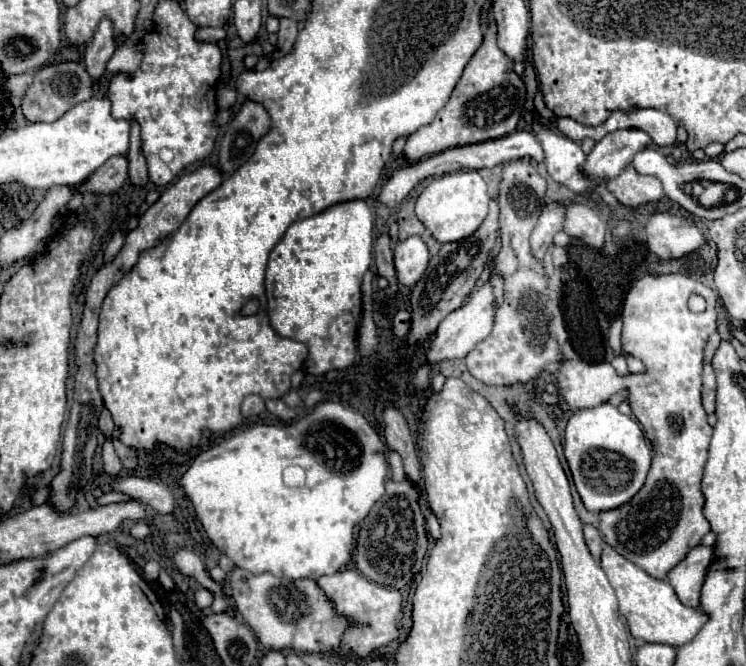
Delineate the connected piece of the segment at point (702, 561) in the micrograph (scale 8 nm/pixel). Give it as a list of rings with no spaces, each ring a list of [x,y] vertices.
[[[696,546],[692,548],[682,562],[678,562],[670,572],[668,580],[674,588],[678,600],[684,606],[696,608],[700,598],[700,588],[704,582],[704,574],[708,564],[712,562],[712,548],[710,546]]]

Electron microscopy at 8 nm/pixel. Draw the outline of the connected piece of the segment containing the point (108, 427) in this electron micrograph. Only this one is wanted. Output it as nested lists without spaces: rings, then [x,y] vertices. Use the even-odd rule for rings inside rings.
[[[104,408],[102,410],[102,416],[100,416],[100,422],[98,422],[98,428],[100,428],[100,432],[102,432],[102,436],[104,438],[108,438],[108,440],[112,440],[114,436],[114,422],[112,422],[112,418],[110,418],[110,412]]]

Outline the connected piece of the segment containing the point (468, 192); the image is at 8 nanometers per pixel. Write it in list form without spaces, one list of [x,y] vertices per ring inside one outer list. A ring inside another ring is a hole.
[[[460,170],[434,178],[416,200],[418,220],[432,232],[438,242],[458,242],[472,236],[488,214],[486,182],[476,170]]]

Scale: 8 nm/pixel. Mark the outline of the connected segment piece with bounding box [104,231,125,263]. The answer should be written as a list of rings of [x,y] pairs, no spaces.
[[[116,231],[113,234],[104,252],[104,263],[108,263],[114,259],[114,256],[116,256],[116,254],[118,254],[118,252],[122,249],[122,246],[124,245],[124,241],[125,241],[125,237],[121,232]]]

